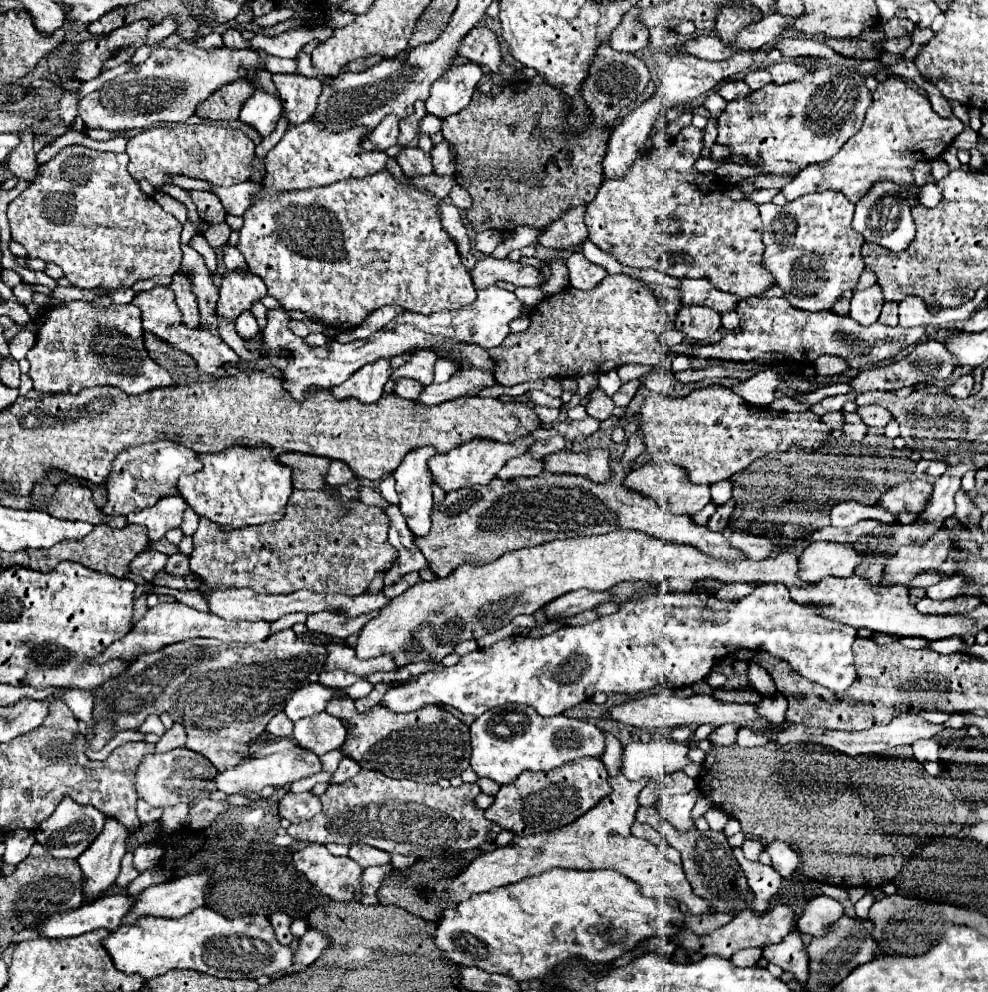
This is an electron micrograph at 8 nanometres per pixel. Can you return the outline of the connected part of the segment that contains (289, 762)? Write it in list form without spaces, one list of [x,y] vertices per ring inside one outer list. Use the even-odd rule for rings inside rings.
[[[302,748],[302,752],[304,754],[296,754],[294,750],[284,750],[284,752],[262,756],[262,758],[250,758],[250,760],[238,764],[234,768],[228,768],[226,772],[220,772],[214,778],[216,780],[216,788],[226,792],[226,794],[238,794],[238,792],[250,794],[250,792],[262,790],[264,786],[290,786],[292,782],[296,782],[300,778],[306,778],[306,776],[322,772],[320,758],[308,748]]]

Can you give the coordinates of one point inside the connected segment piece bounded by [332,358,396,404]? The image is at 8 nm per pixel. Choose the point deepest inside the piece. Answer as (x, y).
(367, 385)

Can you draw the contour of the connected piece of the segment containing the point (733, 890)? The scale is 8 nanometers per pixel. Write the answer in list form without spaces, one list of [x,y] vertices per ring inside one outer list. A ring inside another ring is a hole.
[[[640,808],[636,818],[640,822],[652,824],[670,846],[680,850],[682,866],[688,876],[688,882],[692,884],[692,888],[698,896],[704,896],[706,900],[710,900],[714,904],[716,912],[728,912],[728,910],[740,912],[740,908],[744,908],[744,896],[748,892],[748,884],[746,884],[746,876],[744,876],[740,864],[732,856],[732,848],[728,846],[728,840],[694,840],[694,834],[692,834],[694,830],[678,832],[666,820],[660,820],[660,814],[654,808]]]

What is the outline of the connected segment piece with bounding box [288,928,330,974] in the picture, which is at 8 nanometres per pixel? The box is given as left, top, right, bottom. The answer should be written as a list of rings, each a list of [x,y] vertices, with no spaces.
[[[310,928],[302,938],[300,938],[300,946],[296,950],[296,960],[292,964],[292,968],[288,970],[288,974],[292,972],[300,972],[304,968],[308,968],[326,948],[330,946],[330,938],[316,930],[316,928]]]

